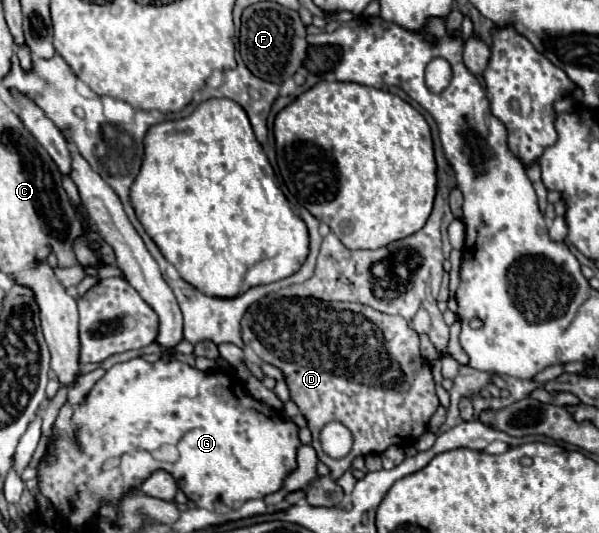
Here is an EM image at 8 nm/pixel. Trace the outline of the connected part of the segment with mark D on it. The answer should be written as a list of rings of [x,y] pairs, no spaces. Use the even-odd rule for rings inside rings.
[[[281,297],[251,305],[243,315],[241,333],[243,341],[251,345],[261,361],[283,369],[291,399],[309,421],[309,429],[313,433],[311,445],[315,447],[319,461],[331,469],[333,479],[341,477],[357,455],[383,453],[391,445],[413,445],[427,431],[427,423],[439,405],[431,369],[419,355],[419,335],[399,315],[383,315],[381,311],[361,303],[327,303],[311,297]],[[331,421],[343,423],[355,439],[349,455],[343,459],[331,459],[319,443],[321,429]]]

